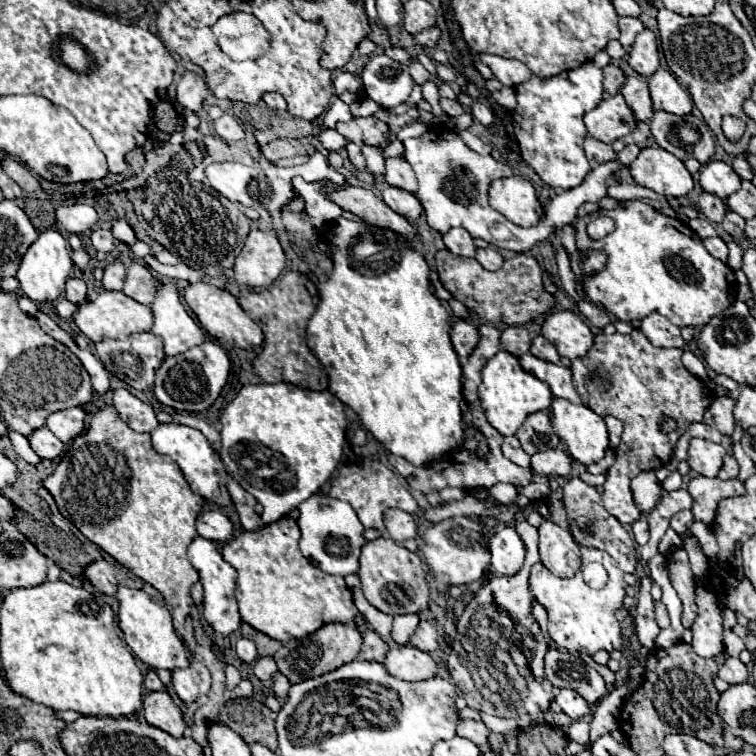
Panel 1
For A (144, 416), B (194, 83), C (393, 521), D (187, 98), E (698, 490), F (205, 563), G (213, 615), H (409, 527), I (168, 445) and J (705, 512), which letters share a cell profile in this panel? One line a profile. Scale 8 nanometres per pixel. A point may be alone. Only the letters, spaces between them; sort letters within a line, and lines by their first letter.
A
B D
C H
E J
F G
I

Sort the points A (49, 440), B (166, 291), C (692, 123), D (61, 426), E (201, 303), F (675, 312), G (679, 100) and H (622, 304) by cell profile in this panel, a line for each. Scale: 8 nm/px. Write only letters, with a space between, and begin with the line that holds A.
A
B
C
D
E
F H
G

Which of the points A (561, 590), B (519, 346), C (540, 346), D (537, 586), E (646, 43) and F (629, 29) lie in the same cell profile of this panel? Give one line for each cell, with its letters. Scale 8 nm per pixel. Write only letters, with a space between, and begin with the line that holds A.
A D
B
C
E
F

